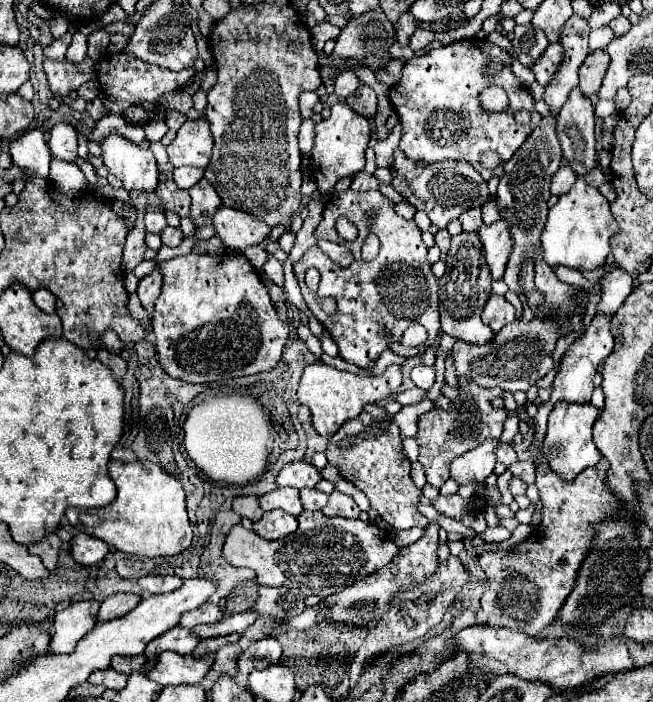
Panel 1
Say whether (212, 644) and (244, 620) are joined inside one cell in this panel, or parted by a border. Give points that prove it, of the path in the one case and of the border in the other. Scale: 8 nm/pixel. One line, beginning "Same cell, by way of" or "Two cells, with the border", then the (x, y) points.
Two cells, with the border (200, 640), (212, 639), (215, 637), (230, 635), (233, 633), (242, 634)

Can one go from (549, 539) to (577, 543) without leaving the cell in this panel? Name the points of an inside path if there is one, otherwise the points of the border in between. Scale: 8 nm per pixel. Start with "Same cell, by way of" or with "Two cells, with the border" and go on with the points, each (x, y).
Same cell, by way of (562, 544)

